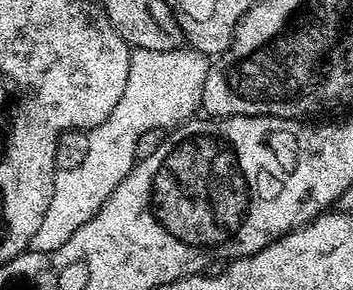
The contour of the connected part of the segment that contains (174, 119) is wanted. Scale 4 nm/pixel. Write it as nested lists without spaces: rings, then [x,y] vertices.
[[[186,46],[172,51],[132,50],[129,81],[125,81],[125,93],[121,93],[121,101],[117,101],[113,113],[109,113],[101,125],[91,128],[89,153],[85,153],[85,161],[81,161],[77,169],[56,174],[49,209],[45,209],[41,226],[37,228],[37,233],[33,233],[30,250],[51,252],[61,249],[61,245],[65,245],[65,241],[69,241],[69,237],[73,237],[73,233],[85,225],[85,221],[99,212],[101,205],[135,166],[135,146],[141,133],[149,133],[149,129],[158,127],[174,129],[200,110],[199,102],[208,66],[208,56]]]

